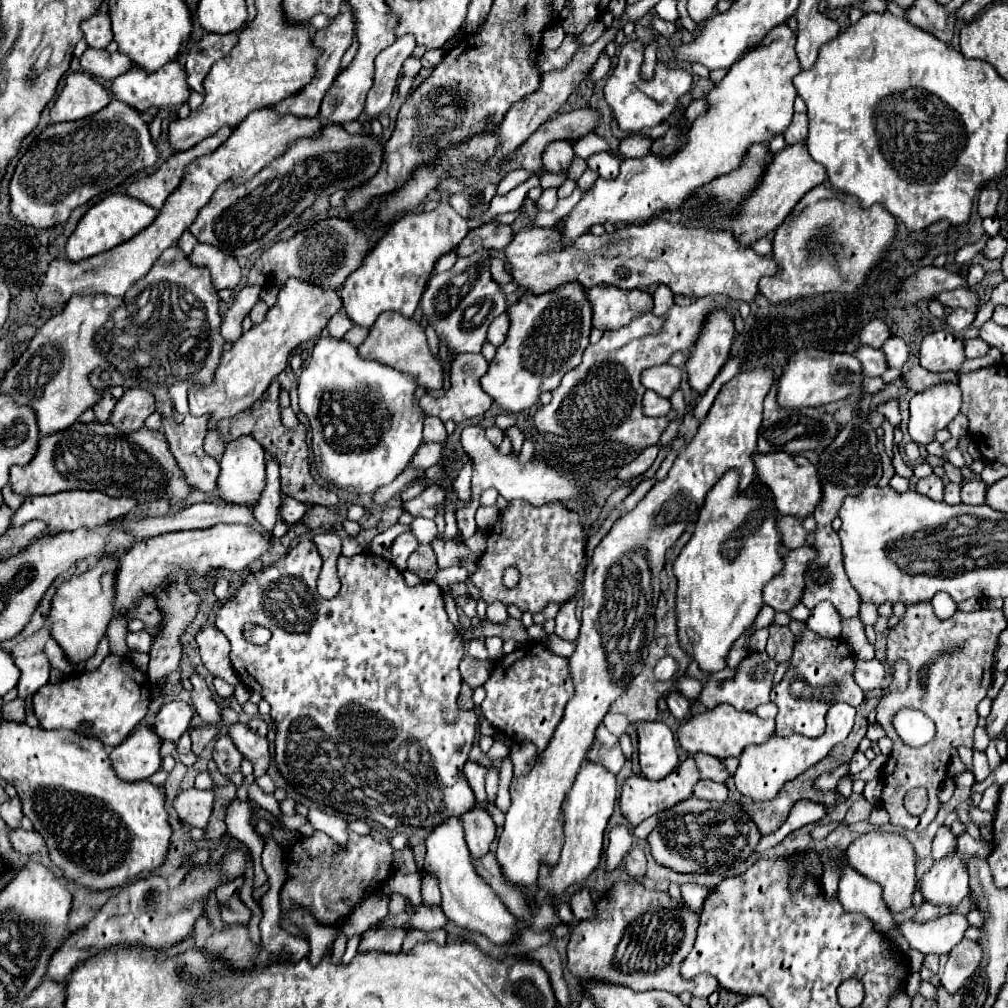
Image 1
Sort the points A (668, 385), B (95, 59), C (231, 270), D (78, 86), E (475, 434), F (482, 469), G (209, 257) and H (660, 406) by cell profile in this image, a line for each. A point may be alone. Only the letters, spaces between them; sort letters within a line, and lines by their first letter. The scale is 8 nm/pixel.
A
B
C G
D
E F
H

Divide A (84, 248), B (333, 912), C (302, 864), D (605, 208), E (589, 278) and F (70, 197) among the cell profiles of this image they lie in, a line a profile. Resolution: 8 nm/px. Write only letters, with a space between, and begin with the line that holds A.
A
B C
D
E
F

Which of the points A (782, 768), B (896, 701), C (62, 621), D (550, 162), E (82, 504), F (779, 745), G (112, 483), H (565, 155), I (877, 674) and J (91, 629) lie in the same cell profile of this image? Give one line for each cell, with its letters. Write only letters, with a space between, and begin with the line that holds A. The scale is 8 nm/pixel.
A F
B
C J
D H
E
G
I

